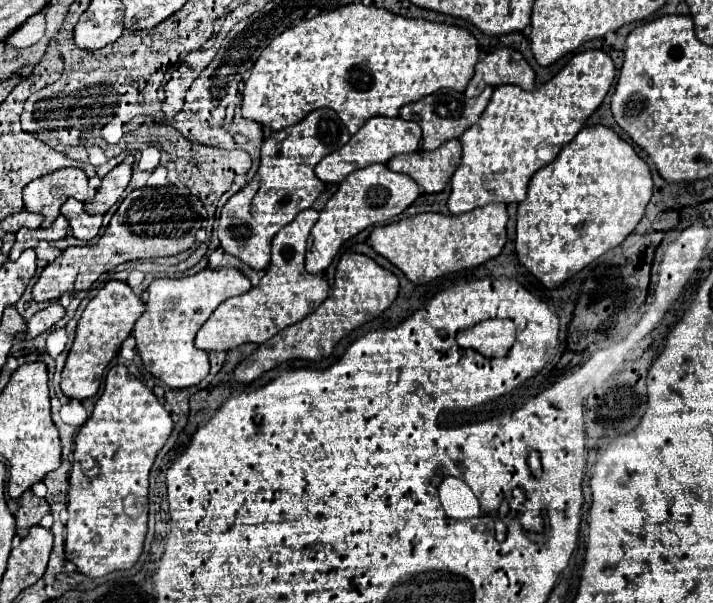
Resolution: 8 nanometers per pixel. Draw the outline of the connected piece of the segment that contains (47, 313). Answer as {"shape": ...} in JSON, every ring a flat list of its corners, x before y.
{"shape":[[52,303,50,307,38,311,30,321,28,321,28,329,24,333,26,339,34,339,44,331,50,331,60,319,64,317,64,307,60,303]]}

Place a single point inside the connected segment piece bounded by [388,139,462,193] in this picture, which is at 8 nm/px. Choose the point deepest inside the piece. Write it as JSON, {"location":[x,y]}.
{"location":[431,170]}

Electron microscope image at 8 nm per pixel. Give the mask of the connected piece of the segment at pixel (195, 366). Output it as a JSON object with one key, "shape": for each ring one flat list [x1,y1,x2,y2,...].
{"shape":[[234,267,204,269,180,279,154,279,148,287,146,311,134,325,136,345,146,371,164,381,170,389,198,385,208,375,210,363,208,353,194,347,194,335,222,301,246,293,250,287,248,277]]}

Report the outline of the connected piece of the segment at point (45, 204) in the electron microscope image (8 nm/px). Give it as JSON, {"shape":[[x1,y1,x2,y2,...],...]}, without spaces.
{"shape":[[66,167,66,169,58,169,58,171,54,171,54,173,48,173,48,175,44,175,44,177,34,179,32,183,28,183,28,185,24,187,24,207,26,207,28,211,34,211,34,213,44,215,42,227,50,227,50,225,56,221,56,217,60,215,60,205,62,205,66,199,74,197,74,199,78,199,78,201,90,201,94,195,96,195,96,189,92,189,92,187,88,185,86,173,84,173,82,169,78,169,78,167]]}

